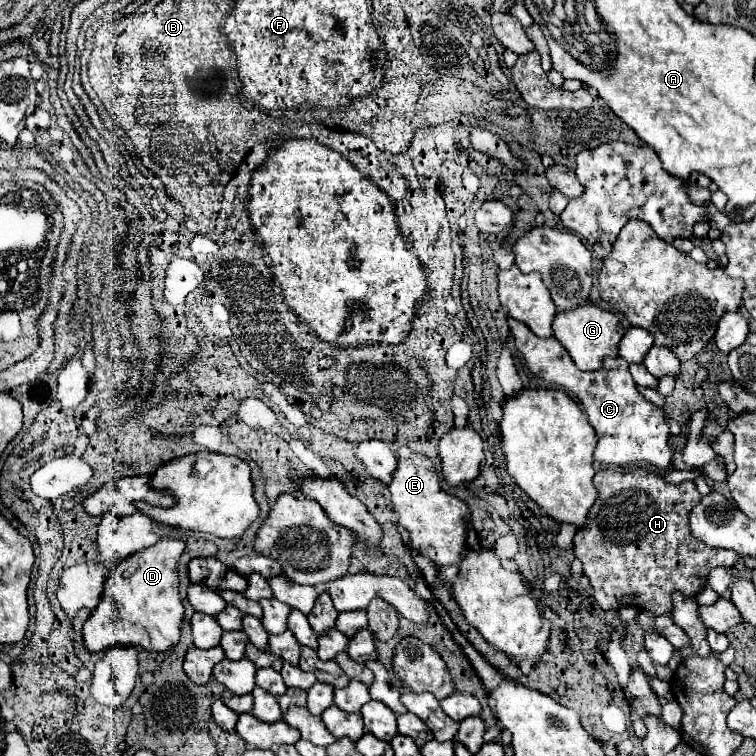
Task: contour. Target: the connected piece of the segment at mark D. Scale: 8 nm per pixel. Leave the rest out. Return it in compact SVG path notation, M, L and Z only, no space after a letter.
M161 538L151 548L137 552L119 562L105 584L103 598L83 624L83 642L89 652L103 652L109 646L141 646L153 650L145 628L157 628L167 648L175 646L181 632L183 604L179 600L179 576L177 560L185 550L185 542L175 538Z

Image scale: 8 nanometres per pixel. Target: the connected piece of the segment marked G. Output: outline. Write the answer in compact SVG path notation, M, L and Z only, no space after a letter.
M587 302L579 308L571 308L571 312L557 312L553 320L553 334L581 370L597 370L605 356L617 356L617 346L625 334L625 328L613 312Z

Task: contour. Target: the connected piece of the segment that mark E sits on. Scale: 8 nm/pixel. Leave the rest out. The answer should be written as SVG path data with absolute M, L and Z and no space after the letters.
M401 446L397 456L399 462L387 490L391 494L395 512L399 514L399 524L411 534L411 548L435 564L459 564L467 552L467 504L441 488L433 462L427 456L415 454L407 446Z

